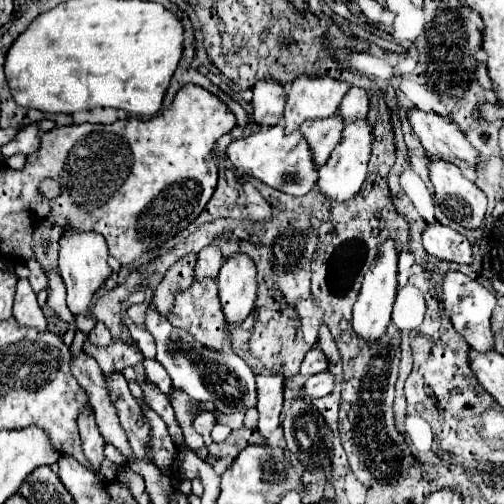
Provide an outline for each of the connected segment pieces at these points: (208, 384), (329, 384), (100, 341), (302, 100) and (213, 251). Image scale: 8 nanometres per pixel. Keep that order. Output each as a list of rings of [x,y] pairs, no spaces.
[[[147,307],[145,311],[145,331],[155,337],[157,343],[157,361],[167,369],[175,387],[181,387],[189,397],[199,401],[213,401],[215,409],[229,415],[235,411],[247,411],[255,407],[255,375],[247,367],[243,359],[239,359],[233,351],[211,351],[197,343],[183,329],[173,327],[165,315],[161,315],[155,307]]]
[[[321,371],[321,373],[317,373],[317,375],[311,375],[311,377],[305,381],[305,385],[303,385],[303,389],[301,389],[301,397],[303,397],[305,401],[317,399],[317,397],[325,397],[325,395],[329,395],[329,393],[333,391],[333,387],[335,387],[335,377],[333,377],[333,373],[331,373],[331,371]]]
[[[97,323],[97,325],[91,329],[89,339],[91,339],[95,345],[109,345],[109,343],[111,343],[109,329],[107,329],[103,323]]]
[[[297,77],[287,89],[285,131],[291,133],[307,119],[323,119],[337,111],[349,83],[325,77]]]
[[[203,247],[199,251],[197,257],[197,265],[195,265],[195,277],[197,279],[205,279],[205,277],[217,277],[217,271],[223,265],[223,255],[219,247]]]

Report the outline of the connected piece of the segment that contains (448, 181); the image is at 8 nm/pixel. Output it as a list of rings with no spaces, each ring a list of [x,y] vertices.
[[[431,159],[429,171],[435,185],[435,201],[441,211],[465,229],[479,229],[487,213],[485,193],[459,167],[441,159]]]

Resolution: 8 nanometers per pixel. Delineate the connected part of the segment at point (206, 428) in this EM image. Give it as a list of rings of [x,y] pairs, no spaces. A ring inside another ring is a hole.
[[[204,412],[195,419],[195,431],[203,435],[205,447],[209,447],[213,443],[211,441],[211,429],[215,423],[217,423],[215,413]]]

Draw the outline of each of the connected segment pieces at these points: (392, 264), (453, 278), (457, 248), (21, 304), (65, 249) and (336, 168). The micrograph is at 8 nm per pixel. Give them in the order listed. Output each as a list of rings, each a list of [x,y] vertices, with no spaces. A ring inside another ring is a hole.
[[[387,239],[379,247],[379,255],[377,255],[375,263],[365,273],[361,293],[359,293],[357,303],[353,307],[353,329],[367,343],[377,341],[379,337],[383,337],[385,329],[387,329],[387,325],[391,321],[391,309],[393,309],[395,293],[397,293],[397,257],[399,257],[399,251],[397,251],[395,241]]]
[[[449,271],[443,279],[443,303],[445,303],[445,311],[447,311],[455,331],[465,337],[465,341],[471,345],[473,351],[477,351],[477,353],[493,351],[491,313],[497,303],[495,293],[491,293],[481,283],[469,279],[467,275],[463,275],[459,271]]]
[[[427,225],[423,233],[423,247],[429,255],[441,259],[441,261],[455,261],[471,265],[471,245],[459,231],[453,231],[447,225]]]
[[[27,279],[17,281],[17,295],[15,295],[15,305],[13,305],[13,315],[25,327],[47,329],[47,319],[45,319],[39,303],[37,303],[37,293],[31,289]]]
[[[67,227],[59,239],[59,273],[67,287],[67,307],[73,315],[85,315],[89,311],[89,303],[101,283],[111,275],[111,267],[107,263],[107,243],[101,235],[93,231],[77,231]]]
[[[369,119],[345,123],[339,145],[333,149],[327,163],[323,167],[319,167],[317,187],[321,193],[325,193],[327,197],[331,197],[337,203],[343,203],[359,193],[359,189],[365,181],[365,175],[367,175],[367,163],[371,157],[371,139],[373,139],[373,125],[369,123]]]

